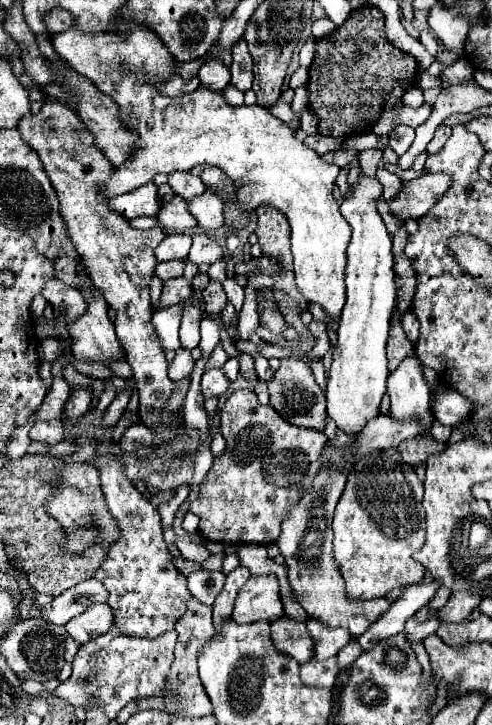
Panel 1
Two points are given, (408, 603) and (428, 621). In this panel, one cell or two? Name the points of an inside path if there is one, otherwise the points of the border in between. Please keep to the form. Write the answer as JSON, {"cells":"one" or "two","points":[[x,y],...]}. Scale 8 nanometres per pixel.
{"cells":"two","points":[[404,632],[406,621],[408,621],[410,617],[413,617],[414,613],[418,612],[418,609],[421,609],[423,606],[428,606]]}

